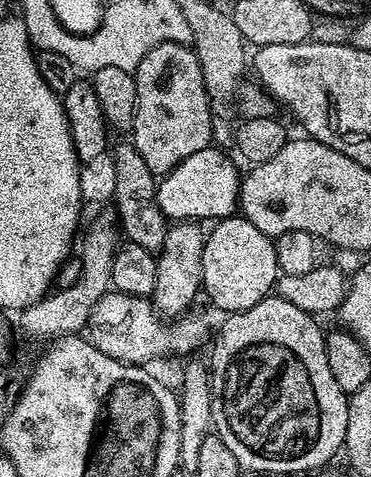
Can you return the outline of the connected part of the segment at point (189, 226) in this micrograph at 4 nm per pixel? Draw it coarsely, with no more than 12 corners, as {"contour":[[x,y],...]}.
{"contour":[[174,222],[156,253],[155,311],[178,318],[204,288],[206,232]]}

